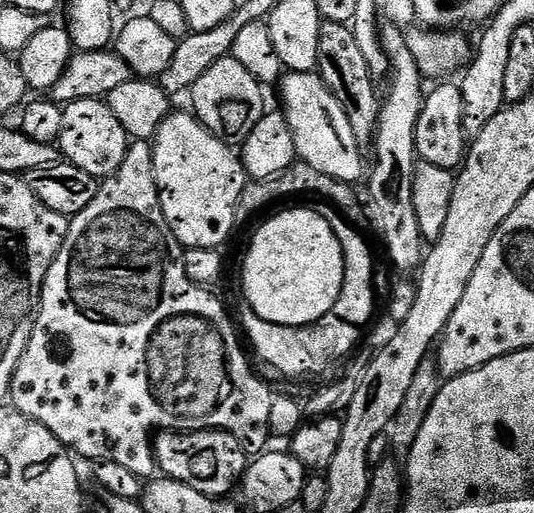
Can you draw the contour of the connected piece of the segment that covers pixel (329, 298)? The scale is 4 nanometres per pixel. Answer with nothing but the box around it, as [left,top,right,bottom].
[243,207,345,326]

